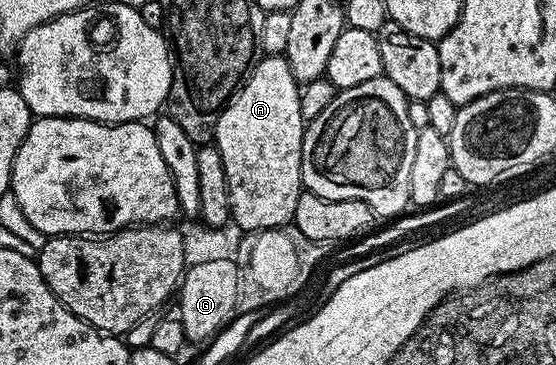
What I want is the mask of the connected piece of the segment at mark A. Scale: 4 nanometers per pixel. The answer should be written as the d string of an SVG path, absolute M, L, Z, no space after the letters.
M265 55L252 66L237 92L229 98L217 120L215 144L223 155L223 167L227 171L227 187L233 212L232 224L245 233L257 233L261 229L279 229L288 226L295 215L295 203L303 192L301 183L301 156L307 122L299 111L301 90L291 75L291 67L284 56Z

